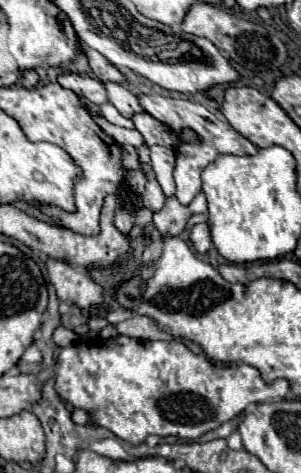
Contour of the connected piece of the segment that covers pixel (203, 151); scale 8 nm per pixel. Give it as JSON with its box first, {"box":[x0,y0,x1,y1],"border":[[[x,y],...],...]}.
{"box":[141,95,259,203],"border":[[[141,95],[141,105],[149,115],[171,127],[173,131],[181,129],[193,129],[201,143],[191,145],[191,143],[181,143],[177,149],[177,163],[175,163],[175,185],[177,185],[177,199],[179,203],[189,203],[199,191],[201,191],[201,171],[215,161],[219,153],[233,153],[233,155],[255,155],[259,151],[257,145],[247,141],[243,135],[239,135],[235,129],[229,127],[229,123],[217,119],[211,111],[207,111],[203,105],[193,103],[189,99],[173,99],[173,97],[161,97],[161,95]]]}

